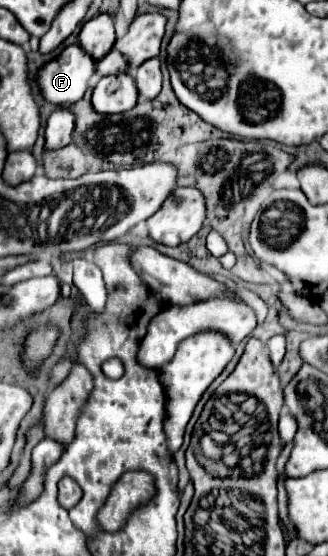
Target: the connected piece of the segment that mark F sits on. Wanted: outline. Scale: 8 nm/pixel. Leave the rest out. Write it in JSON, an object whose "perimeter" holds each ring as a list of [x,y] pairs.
{"perimeter":[[[66,46],[54,60],[40,66],[36,84],[46,102],[68,108],[86,92],[88,78],[94,74],[94,60],[78,46]]]}

